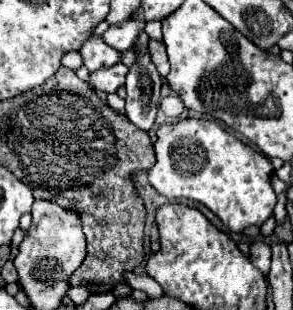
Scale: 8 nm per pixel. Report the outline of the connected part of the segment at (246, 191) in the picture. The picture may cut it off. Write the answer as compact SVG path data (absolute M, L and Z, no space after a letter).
M183 118L175 124L161 126L155 142L155 166L149 170L149 180L159 194L167 198L195 200L207 206L231 232L243 232L247 226L261 226L273 216L273 208L277 204L277 194L273 192L269 180L273 174L273 164L265 154L243 144L221 126L220 121L197 118Z

